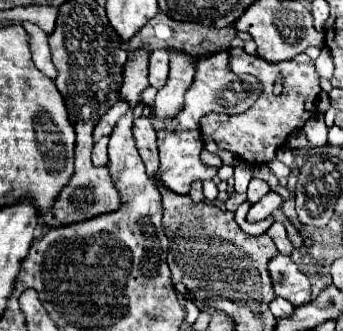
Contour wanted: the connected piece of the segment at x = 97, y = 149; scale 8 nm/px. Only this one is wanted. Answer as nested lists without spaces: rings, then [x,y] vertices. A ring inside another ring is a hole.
[[[103,136],[101,140],[97,140],[93,144],[93,162],[95,162],[95,166],[107,164],[107,142],[109,142],[109,138]]]

